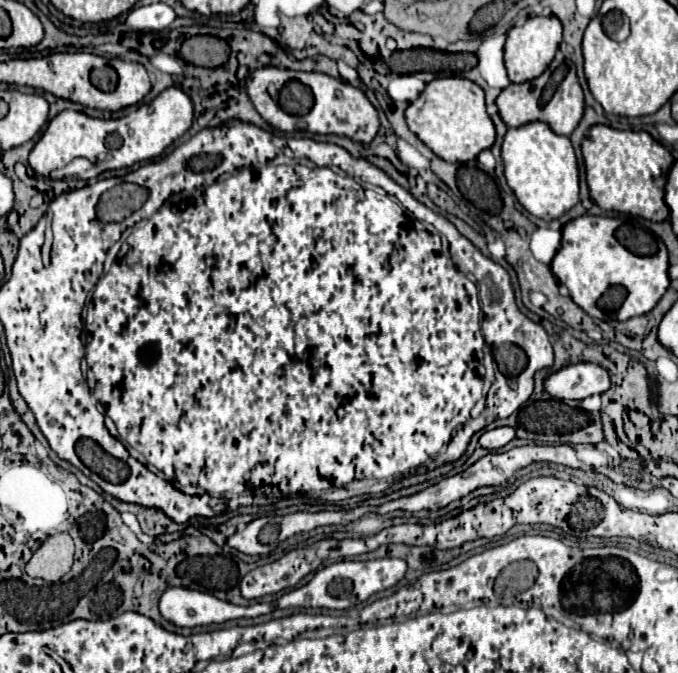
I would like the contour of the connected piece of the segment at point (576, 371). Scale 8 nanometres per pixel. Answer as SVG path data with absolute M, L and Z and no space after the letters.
M592 362L566 364L544 380L544 390L558 400L582 400L610 388L608 372Z

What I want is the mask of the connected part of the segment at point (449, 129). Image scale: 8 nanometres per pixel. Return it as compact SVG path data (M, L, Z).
M440 76L426 84L424 92L406 108L410 130L442 160L468 162L496 140L494 124L484 106L484 90L460 76Z

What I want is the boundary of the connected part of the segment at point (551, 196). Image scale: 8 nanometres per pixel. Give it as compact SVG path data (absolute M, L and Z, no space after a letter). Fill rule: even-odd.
M530 122L508 128L502 142L504 176L518 202L542 220L554 220L578 202L578 164L576 154L566 136L558 136L544 122Z

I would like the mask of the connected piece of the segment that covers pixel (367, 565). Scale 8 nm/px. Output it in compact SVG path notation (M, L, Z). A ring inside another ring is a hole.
M382 558L382 560L342 560L330 564L314 574L314 578L300 586L284 592L273 603L279 609L286 608L330 608L330 610L344 610L352 604L366 602L372 594L392 588L398 580L402 580L406 572L406 562L400 558Z

